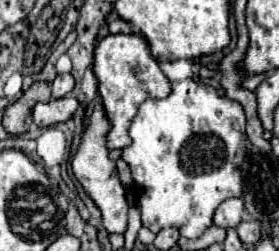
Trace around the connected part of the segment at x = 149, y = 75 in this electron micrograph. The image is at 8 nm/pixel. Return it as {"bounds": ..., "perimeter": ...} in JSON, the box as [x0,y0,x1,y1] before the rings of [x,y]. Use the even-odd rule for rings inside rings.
{"bounds":[92,35,170,149],"perimeter":[[[108,35],[98,41],[94,51],[94,63],[92,71],[98,81],[98,95],[102,99],[102,107],[106,113],[106,119],[110,121],[110,131],[106,133],[106,147],[108,149],[124,149],[130,145],[128,127],[134,115],[138,113],[138,107],[148,97],[164,99],[170,95],[170,81],[160,71],[158,63],[152,59],[148,43],[142,35]]]}

